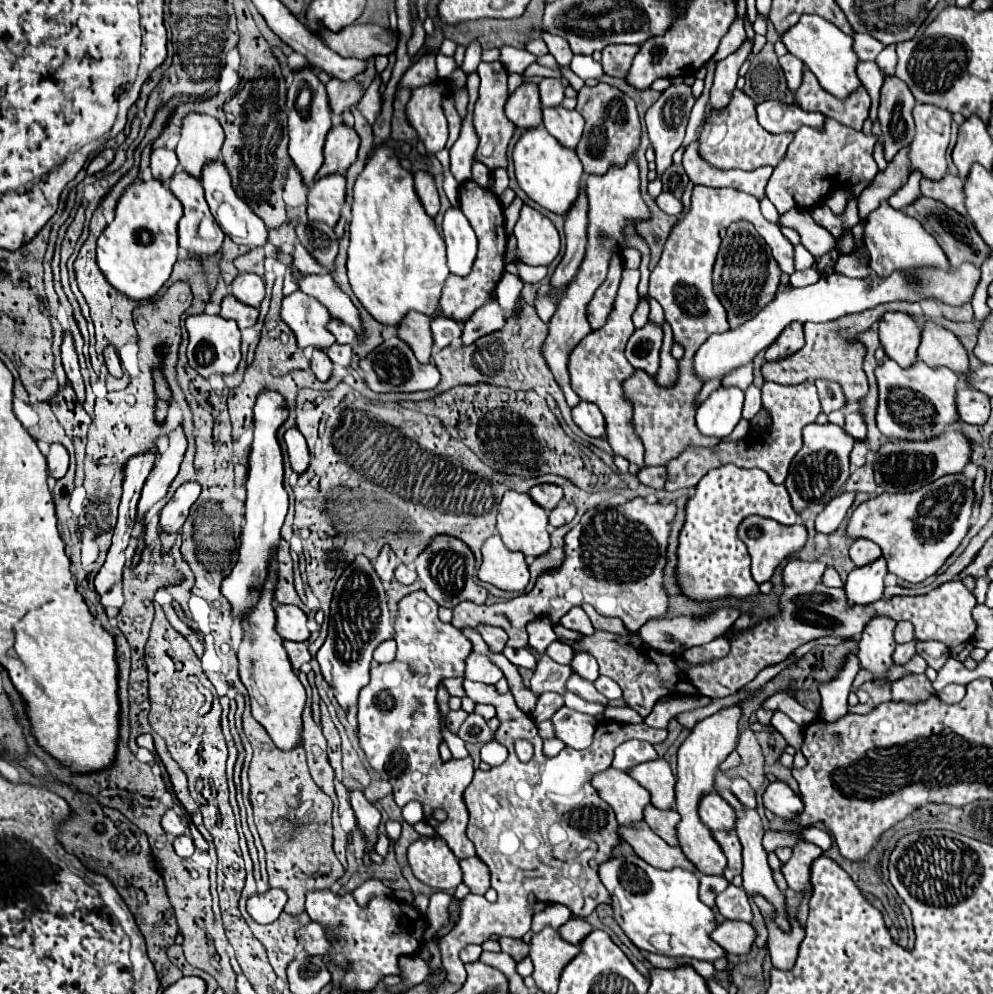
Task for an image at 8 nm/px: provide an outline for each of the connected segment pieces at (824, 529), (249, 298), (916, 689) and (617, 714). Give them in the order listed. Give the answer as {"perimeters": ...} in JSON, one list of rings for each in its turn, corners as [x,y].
{"perimeters":[[[[844,492],[838,498],[830,500],[826,504],[826,508],[816,518],[816,524],[814,524],[816,532],[832,534],[840,526],[840,522],[846,518],[846,512],[852,506],[852,502],[854,502],[854,494],[852,492]]],[[[238,274],[232,282],[232,294],[248,306],[260,306],[264,300],[264,280],[258,274]]],[[[926,674],[904,676],[902,680],[892,684],[892,698],[894,700],[918,702],[920,698],[928,698],[932,694],[936,694],[936,692],[932,688],[932,682],[926,678]]],[[[608,706],[604,711],[604,717],[606,720],[616,720],[617,722],[630,724],[643,723],[644,720],[634,709],[628,706]]]]}

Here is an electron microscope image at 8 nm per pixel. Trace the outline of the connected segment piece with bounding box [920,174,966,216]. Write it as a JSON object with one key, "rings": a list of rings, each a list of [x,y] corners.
{"rings":[[[946,174],[946,178],[942,178],[942,182],[926,182],[926,178],[924,178],[920,188],[922,188],[924,196],[934,198],[964,216],[966,208],[964,208],[964,198],[962,198],[962,184],[964,182],[958,176]]]}

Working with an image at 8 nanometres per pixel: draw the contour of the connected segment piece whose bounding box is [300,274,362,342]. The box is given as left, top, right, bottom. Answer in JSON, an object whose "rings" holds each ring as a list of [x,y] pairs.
{"rings":[[[318,274],[312,278],[302,278],[302,292],[314,296],[320,300],[334,318],[342,318],[342,322],[350,324],[358,332],[358,342],[362,342],[362,330],[360,330],[360,316],[356,306],[350,302],[350,298],[336,286],[330,274]]]}

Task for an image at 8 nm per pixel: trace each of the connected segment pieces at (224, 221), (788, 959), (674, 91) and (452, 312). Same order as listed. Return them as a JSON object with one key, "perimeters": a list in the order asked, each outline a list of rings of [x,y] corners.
{"perimeters":[[[[214,160],[214,162],[206,162],[202,168],[202,176],[200,182],[204,186],[206,192],[206,202],[218,222],[218,226],[222,228],[222,232],[226,236],[230,236],[236,244],[248,244],[248,246],[266,246],[266,238],[268,238],[268,228],[264,226],[264,222],[252,212],[252,208],[234,192],[232,182],[230,182],[230,174],[226,170],[226,164],[222,160]]],[[[758,894],[754,896],[754,902],[760,908],[760,914],[762,914],[762,918],[766,922],[766,928],[768,928],[768,950],[770,950],[774,968],[790,970],[796,962],[798,946],[804,940],[804,928],[800,926],[796,916],[788,916],[788,920],[790,920],[790,930],[788,932],[776,928],[776,924],[772,922],[774,920],[772,914],[776,914],[776,910],[770,904],[766,904],[766,900]]],[[[676,84],[672,88],[668,88],[658,98],[658,102],[652,104],[648,108],[648,112],[646,112],[646,126],[648,126],[648,134],[650,134],[652,148],[656,152],[656,172],[658,172],[658,178],[654,182],[650,182],[650,186],[648,186],[648,192],[650,192],[652,198],[656,198],[662,192],[662,184],[660,184],[662,170],[672,164],[672,154],[682,146],[682,140],[684,140],[684,134],[686,134],[686,124],[688,124],[692,106],[694,106],[694,98],[692,98],[690,86]]],[[[464,182],[460,184],[460,210],[468,218],[472,230],[478,236],[478,256],[472,266],[472,272],[466,278],[454,278],[448,276],[446,286],[442,290],[440,298],[440,310],[444,316],[454,318],[456,322],[466,322],[478,306],[484,306],[486,302],[494,300],[494,288],[504,274],[504,252],[506,252],[506,230],[504,230],[504,212],[498,202],[498,198],[482,190],[476,182]]]]}

